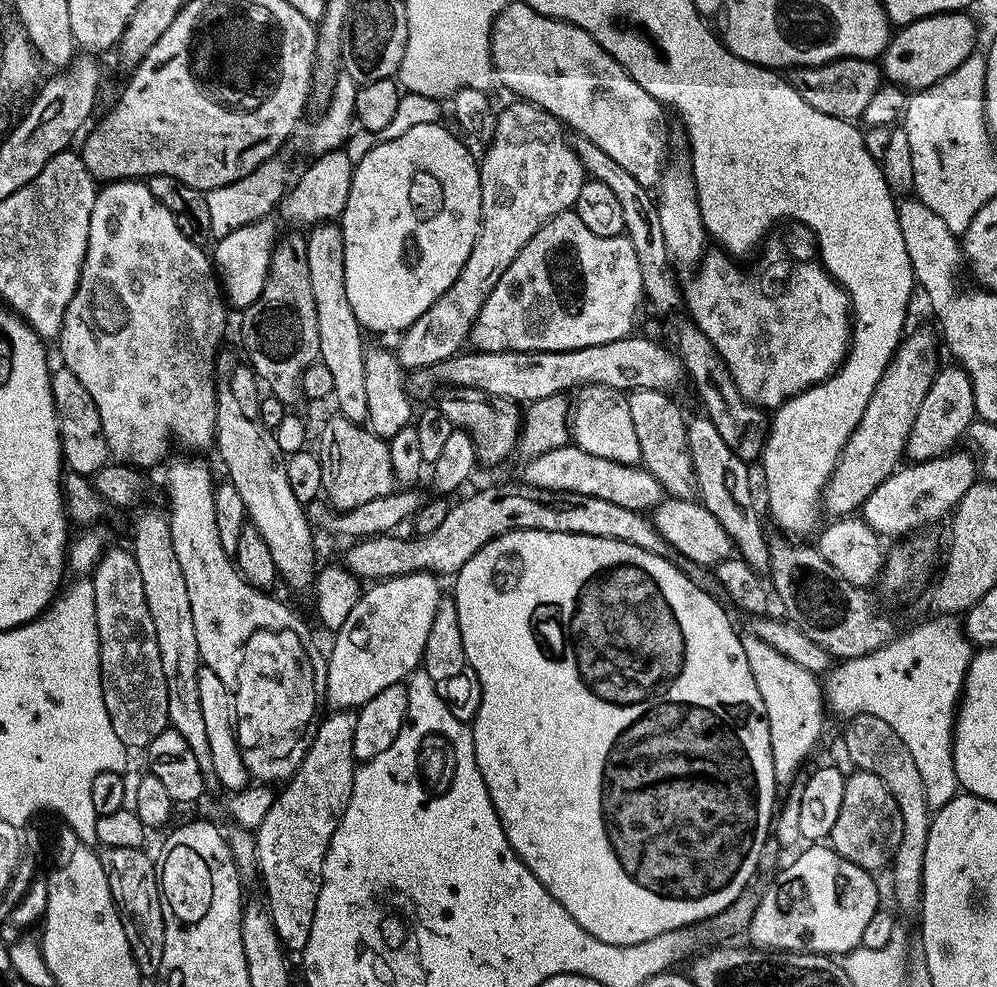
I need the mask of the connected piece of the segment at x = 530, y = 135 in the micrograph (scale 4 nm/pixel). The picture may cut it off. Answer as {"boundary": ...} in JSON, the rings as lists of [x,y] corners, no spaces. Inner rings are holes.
{"boundary":[[[516,102],[513,108],[502,111],[496,117],[496,130],[492,133],[490,147],[488,152],[488,160],[481,159],[480,165],[480,232],[476,235],[474,246],[470,250],[470,258],[466,258],[466,266],[458,274],[458,278],[454,278],[454,282],[450,285],[440,297],[430,306],[430,310],[426,310],[426,314],[422,314],[415,320],[409,328],[405,328],[399,337],[400,349],[395,349],[394,355],[400,361],[400,367],[405,370],[428,370],[433,364],[441,364],[444,360],[448,360],[451,356],[457,355],[465,347],[466,341],[469,339],[472,331],[472,323],[476,321],[478,310],[481,309],[482,302],[486,302],[486,298],[490,294],[490,290],[494,290],[494,286],[498,282],[498,278],[506,270],[506,266],[510,266],[510,262],[514,262],[514,258],[518,258],[518,254],[522,250],[522,246],[526,246],[526,242],[530,242],[530,238],[534,238],[534,234],[545,224],[547,220],[553,220],[559,212],[567,212],[575,205],[578,198],[578,192],[582,190],[586,179],[584,167],[580,165],[580,160],[576,157],[576,152],[571,143],[566,139],[563,140],[565,129],[559,120],[552,116],[545,108],[538,108],[531,102]]]}

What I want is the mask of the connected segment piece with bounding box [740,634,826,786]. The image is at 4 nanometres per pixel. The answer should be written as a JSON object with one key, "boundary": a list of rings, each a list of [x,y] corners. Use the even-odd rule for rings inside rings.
{"boundary":[[[751,634],[741,635],[742,650],[746,650],[746,662],[750,662],[750,674],[754,674],[754,682],[758,686],[758,694],[762,694],[762,702],[768,719],[770,730],[770,750],[774,762],[774,778],[777,785],[788,786],[800,776],[800,767],[808,760],[808,755],[816,748],[820,735],[824,732],[824,712],[826,713],[826,700],[822,695],[820,684],[813,673],[802,670],[798,662],[790,662],[786,654],[778,654],[774,646],[766,646],[762,638]]]}

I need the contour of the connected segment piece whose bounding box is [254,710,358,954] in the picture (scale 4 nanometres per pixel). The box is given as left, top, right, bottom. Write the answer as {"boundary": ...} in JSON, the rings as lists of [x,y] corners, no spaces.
{"boundary":[[[332,710],[317,726],[304,757],[299,757],[296,773],[281,787],[284,789],[279,789],[273,805],[254,832],[258,875],[264,879],[264,892],[268,895],[268,916],[274,922],[280,943],[289,953],[303,953],[310,938],[326,850],[350,802],[358,767],[358,750],[354,746],[358,734],[356,718],[355,711]]]}

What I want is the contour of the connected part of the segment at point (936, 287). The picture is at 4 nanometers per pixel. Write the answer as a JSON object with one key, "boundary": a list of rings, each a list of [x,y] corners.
{"boundary":[[[904,198],[896,205],[896,217],[898,226],[902,230],[902,242],[906,242],[906,254],[910,254],[910,264],[916,275],[916,283],[928,295],[928,300],[932,303],[932,312],[938,314],[952,300],[956,299],[958,289],[956,289],[956,275],[962,267],[961,241],[957,233],[946,226],[946,222],[930,206],[926,206],[919,198]]]}

